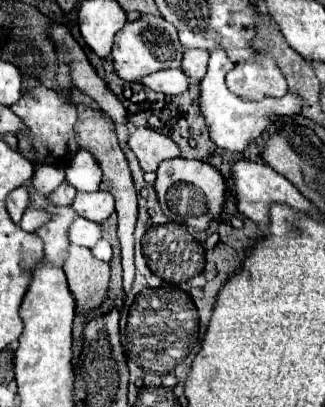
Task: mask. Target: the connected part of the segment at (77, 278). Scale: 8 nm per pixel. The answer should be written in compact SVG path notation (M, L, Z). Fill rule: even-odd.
M70 246L70 256L64 262L68 286L76 298L76 312L84 314L98 308L108 292L110 264L94 258L88 248Z

